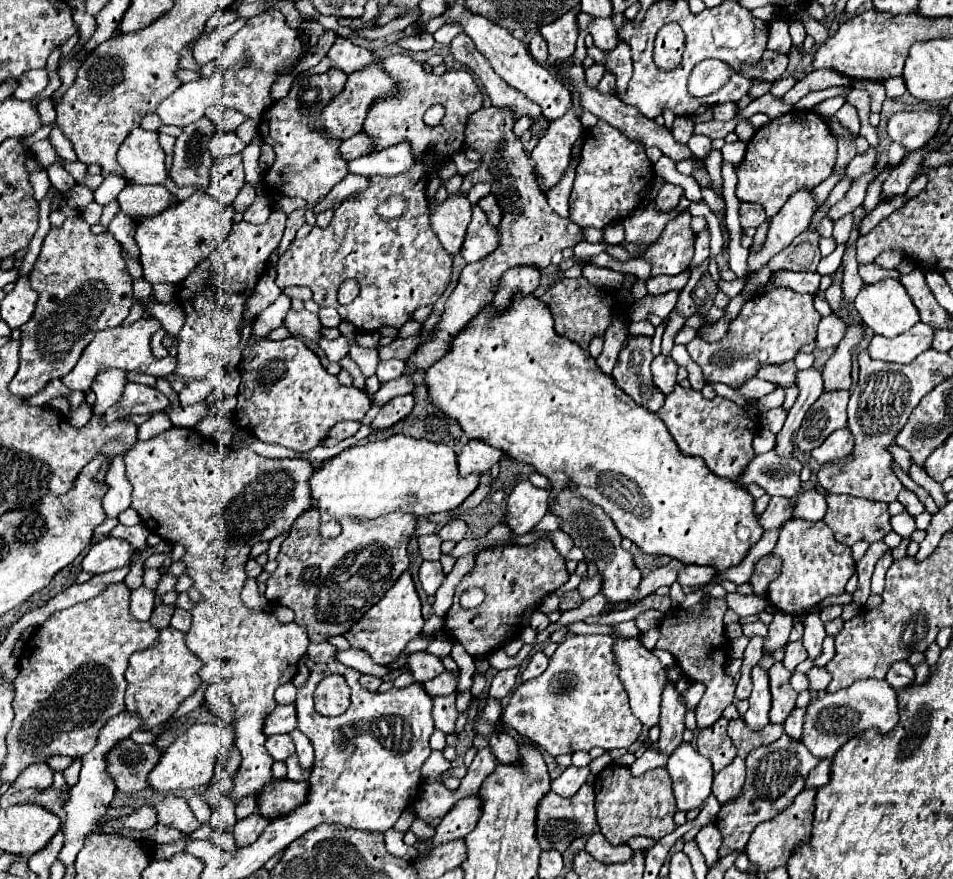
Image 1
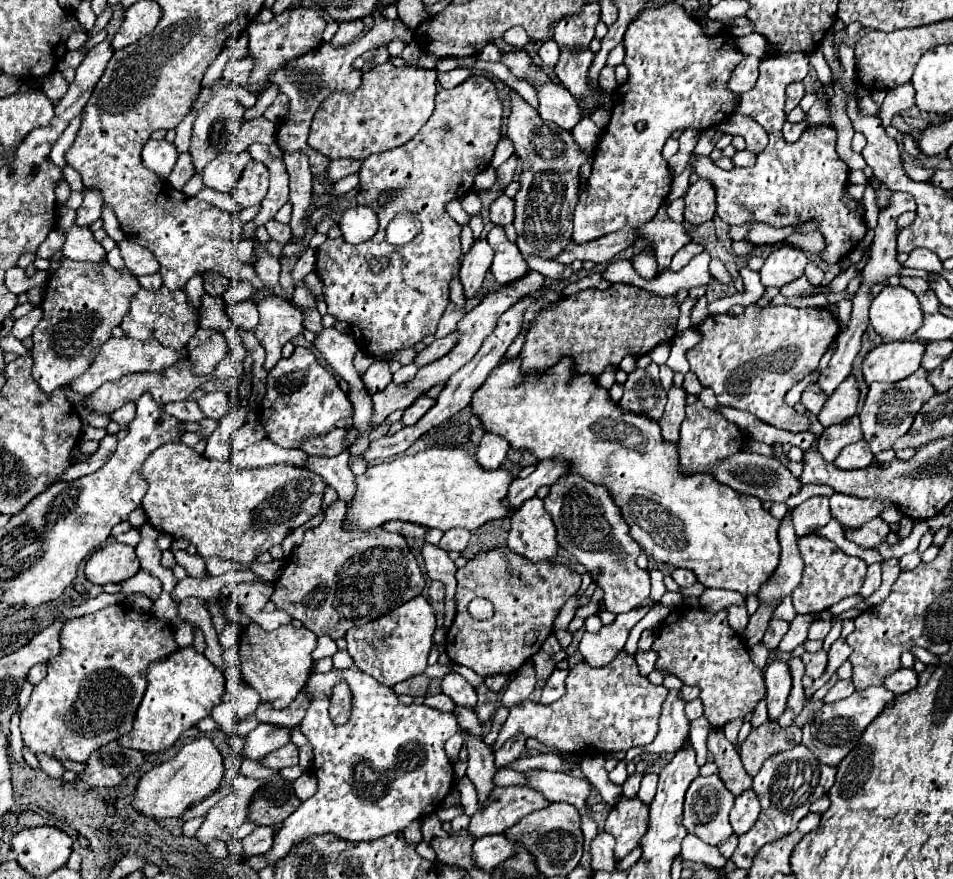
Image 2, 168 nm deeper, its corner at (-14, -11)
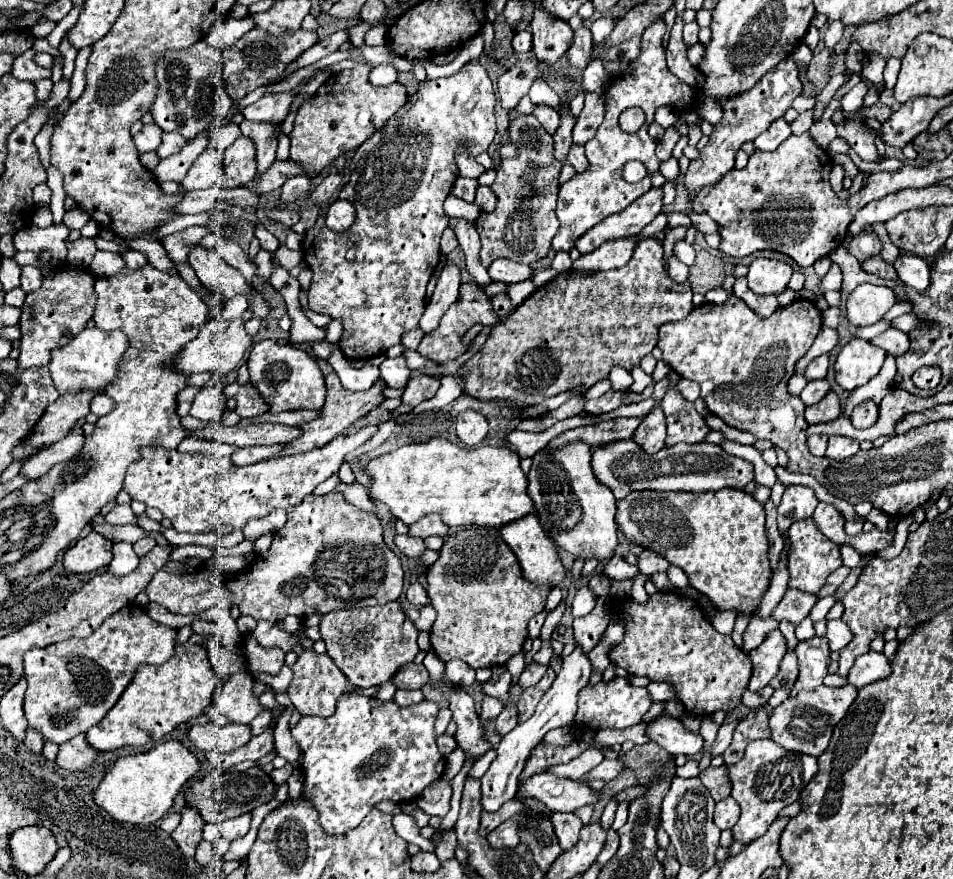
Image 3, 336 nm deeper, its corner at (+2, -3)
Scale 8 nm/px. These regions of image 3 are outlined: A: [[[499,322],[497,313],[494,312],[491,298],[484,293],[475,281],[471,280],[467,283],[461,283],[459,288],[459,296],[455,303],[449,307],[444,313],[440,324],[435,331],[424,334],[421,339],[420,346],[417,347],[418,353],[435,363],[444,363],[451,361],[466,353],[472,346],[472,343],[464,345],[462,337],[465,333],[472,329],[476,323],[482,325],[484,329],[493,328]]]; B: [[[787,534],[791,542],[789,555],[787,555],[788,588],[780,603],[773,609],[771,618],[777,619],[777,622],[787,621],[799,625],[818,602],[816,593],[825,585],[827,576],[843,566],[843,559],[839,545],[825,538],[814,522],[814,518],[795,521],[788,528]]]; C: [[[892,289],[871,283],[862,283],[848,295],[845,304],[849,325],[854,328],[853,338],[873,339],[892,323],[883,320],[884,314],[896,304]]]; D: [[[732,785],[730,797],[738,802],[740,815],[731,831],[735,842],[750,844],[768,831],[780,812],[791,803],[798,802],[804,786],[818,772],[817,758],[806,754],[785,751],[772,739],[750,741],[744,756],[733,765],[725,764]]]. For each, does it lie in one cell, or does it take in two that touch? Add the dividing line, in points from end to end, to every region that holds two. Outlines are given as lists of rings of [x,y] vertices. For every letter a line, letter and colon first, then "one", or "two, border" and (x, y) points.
A: one
B: two, border (788, 588), (794, 587), (815, 595)
C: two, border (882, 320), (868, 325), (854, 329)
D: one

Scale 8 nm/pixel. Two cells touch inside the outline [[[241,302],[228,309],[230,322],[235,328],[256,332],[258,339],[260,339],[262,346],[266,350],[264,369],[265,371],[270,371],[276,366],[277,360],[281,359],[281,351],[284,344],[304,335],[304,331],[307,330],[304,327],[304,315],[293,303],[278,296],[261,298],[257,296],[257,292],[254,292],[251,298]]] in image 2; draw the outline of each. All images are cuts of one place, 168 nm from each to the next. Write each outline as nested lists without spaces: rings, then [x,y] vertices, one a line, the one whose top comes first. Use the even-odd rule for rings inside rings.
[[[254,292],[251,298],[259,311],[259,322],[253,331],[266,350],[264,369],[270,371],[281,359],[284,344],[304,335],[304,315],[293,303],[278,296],[261,298]]]
[[[252,298],[236,303],[234,307],[228,309],[228,317],[235,328],[244,330],[254,330],[259,322],[259,311],[257,311],[257,303]]]

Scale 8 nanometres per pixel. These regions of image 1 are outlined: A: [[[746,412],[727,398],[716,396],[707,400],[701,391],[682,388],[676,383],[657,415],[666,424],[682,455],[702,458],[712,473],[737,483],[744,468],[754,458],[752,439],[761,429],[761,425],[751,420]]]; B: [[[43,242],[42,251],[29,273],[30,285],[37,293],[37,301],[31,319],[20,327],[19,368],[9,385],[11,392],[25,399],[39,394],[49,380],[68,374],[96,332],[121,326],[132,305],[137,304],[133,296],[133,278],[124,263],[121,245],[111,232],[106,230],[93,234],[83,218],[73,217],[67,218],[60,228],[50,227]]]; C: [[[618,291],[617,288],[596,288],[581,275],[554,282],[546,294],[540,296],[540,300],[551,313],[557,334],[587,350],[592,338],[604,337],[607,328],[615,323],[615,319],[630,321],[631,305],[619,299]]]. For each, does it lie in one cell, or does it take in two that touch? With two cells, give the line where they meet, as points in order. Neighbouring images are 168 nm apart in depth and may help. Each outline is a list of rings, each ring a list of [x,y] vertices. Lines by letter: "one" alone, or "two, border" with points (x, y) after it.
A: one
B: one
C: one

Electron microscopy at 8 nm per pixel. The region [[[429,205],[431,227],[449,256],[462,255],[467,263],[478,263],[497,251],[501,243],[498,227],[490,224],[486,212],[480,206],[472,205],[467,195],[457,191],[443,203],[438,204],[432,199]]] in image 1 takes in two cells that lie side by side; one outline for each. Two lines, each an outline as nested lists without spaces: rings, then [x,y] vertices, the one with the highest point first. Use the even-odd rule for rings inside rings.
[[[458,191],[438,204],[429,201],[431,227],[449,256],[461,255],[473,205],[467,195]]]
[[[473,205],[472,210],[472,218],[467,228],[461,255],[467,263],[478,263],[479,260],[497,251],[501,239],[498,227],[490,224],[486,212],[478,205]]]

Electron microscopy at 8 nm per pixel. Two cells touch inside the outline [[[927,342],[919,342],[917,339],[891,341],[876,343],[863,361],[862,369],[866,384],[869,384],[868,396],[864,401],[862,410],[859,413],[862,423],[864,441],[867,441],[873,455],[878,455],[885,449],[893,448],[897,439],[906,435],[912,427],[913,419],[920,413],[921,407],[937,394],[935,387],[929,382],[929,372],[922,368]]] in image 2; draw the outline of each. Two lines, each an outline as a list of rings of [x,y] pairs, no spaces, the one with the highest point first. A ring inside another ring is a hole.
[[[917,339],[876,343],[862,365],[866,384],[895,383],[919,371],[926,346]]]
[[[923,368],[907,378],[895,383],[872,382],[869,384],[868,396],[859,413],[862,423],[864,441],[867,441],[873,455],[885,449],[893,448],[897,439],[906,435],[912,427],[913,419],[920,413],[921,407],[937,394],[935,387],[929,382],[929,372]]]

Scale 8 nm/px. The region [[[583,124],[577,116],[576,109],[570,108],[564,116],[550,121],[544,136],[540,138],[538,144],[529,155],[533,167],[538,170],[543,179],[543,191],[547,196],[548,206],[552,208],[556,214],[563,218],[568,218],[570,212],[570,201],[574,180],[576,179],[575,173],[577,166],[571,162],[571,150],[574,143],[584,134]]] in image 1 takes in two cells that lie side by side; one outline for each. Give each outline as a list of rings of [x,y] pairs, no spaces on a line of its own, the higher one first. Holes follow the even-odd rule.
[[[574,107],[561,118],[550,121],[544,136],[529,155],[533,167],[542,176],[543,191],[550,190],[562,179],[564,171],[571,163],[574,143],[584,132]]]
[[[571,162],[569,167],[564,171],[562,179],[560,179],[558,184],[550,190],[545,191],[549,204],[548,206],[563,218],[568,218],[568,216],[570,216],[569,197],[574,186],[574,180],[576,179],[576,168],[577,166],[574,166]]]

